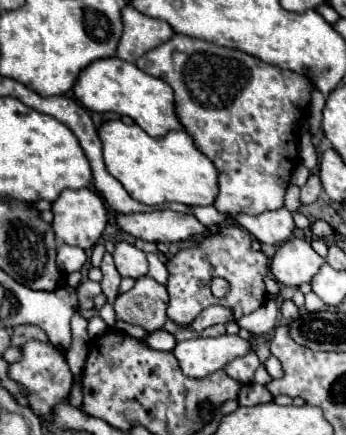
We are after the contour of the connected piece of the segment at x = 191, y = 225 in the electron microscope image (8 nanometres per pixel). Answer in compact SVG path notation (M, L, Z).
M174 211L118 215L118 225L138 239L162 243L186 241L196 235L206 235L208 231L208 227L202 225L194 215Z

